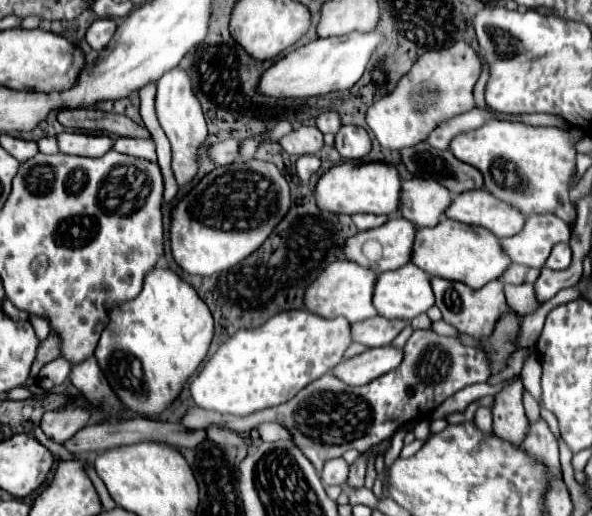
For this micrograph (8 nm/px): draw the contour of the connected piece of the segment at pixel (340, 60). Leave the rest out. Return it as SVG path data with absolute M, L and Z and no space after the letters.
M377 31L317 39L305 47L289 51L279 61L275 61L259 79L257 89L259 93L265 93L265 97L275 99L307 99L327 95L331 91L351 89L361 79L371 53L381 41L383 35Z

